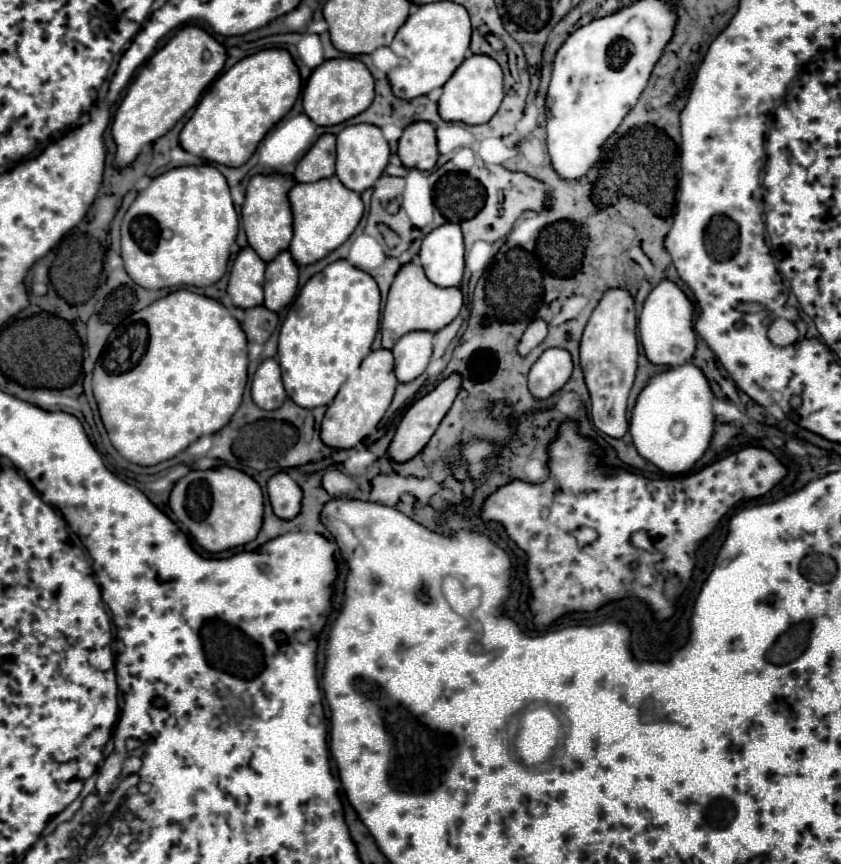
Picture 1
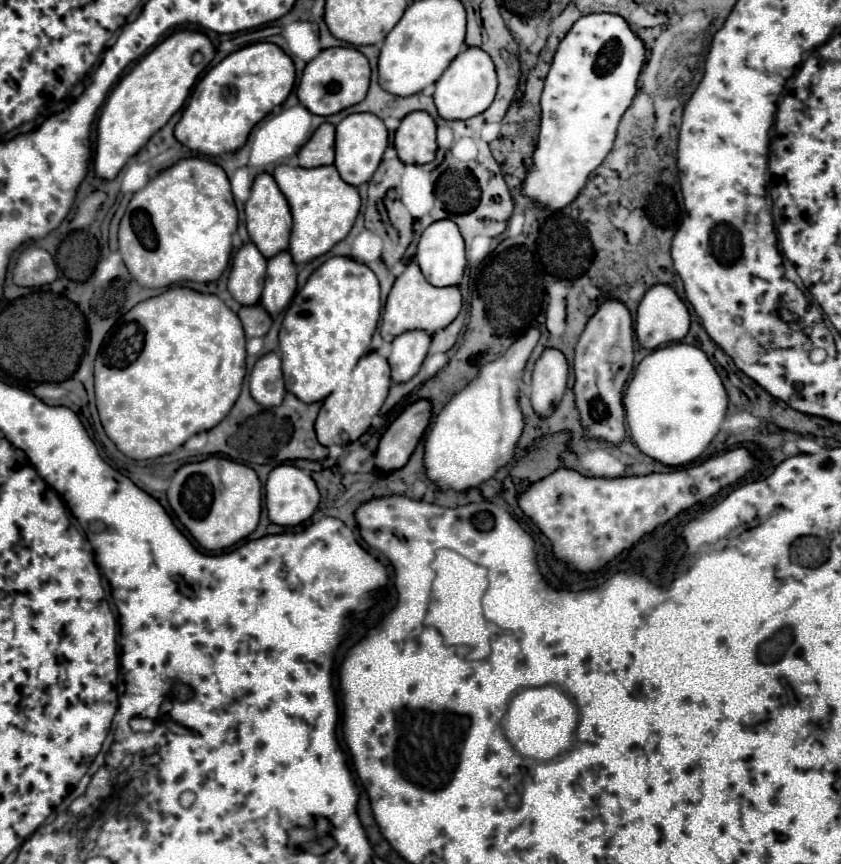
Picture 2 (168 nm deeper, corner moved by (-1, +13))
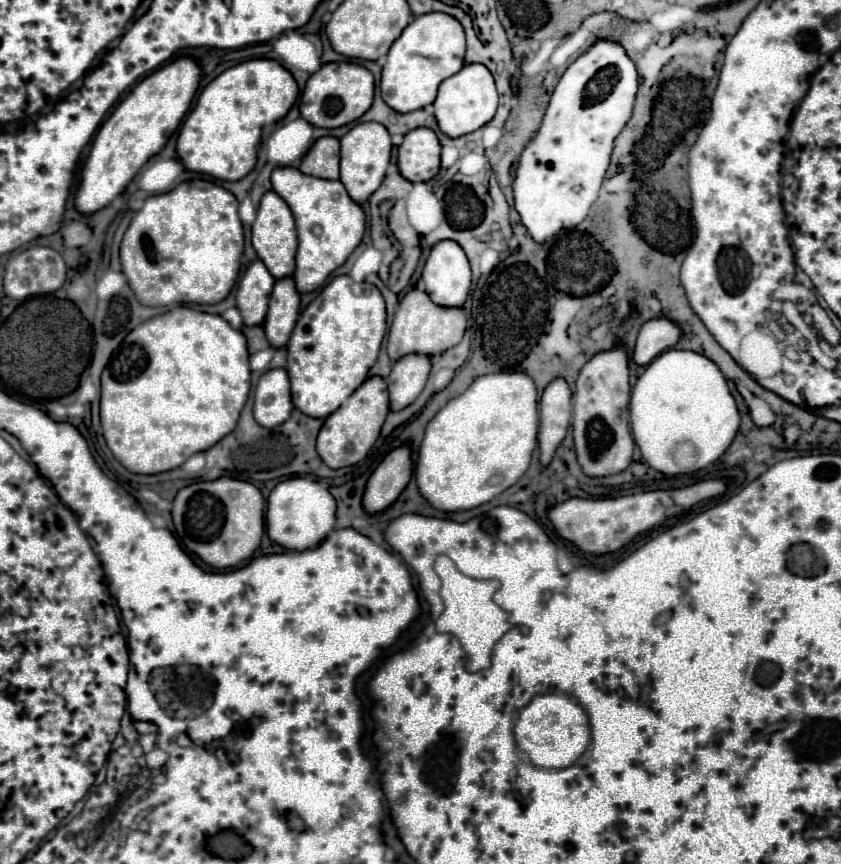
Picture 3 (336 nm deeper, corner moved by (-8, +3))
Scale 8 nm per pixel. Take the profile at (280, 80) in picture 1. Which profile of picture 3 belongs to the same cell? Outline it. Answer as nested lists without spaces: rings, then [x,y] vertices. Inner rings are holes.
[[[254,58],[242,64],[236,64],[214,78],[198,96],[194,110],[188,114],[182,130],[178,134],[176,152],[180,162],[194,172],[204,172],[220,180],[240,180],[244,178],[256,164],[256,148],[262,136],[262,128],[282,120],[292,104],[298,98],[298,84],[294,76],[276,60]]]

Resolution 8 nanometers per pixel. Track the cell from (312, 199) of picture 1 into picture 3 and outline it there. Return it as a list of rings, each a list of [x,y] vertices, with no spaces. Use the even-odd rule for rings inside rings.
[[[276,168],[272,172],[272,190],[286,200],[290,206],[294,220],[296,220],[296,230],[298,230],[298,252],[296,252],[296,272],[294,272],[294,282],[298,282],[300,292],[310,292],[326,282],[326,278],[346,262],[346,258],[354,252],[354,248],[360,244],[366,228],[366,216],[360,204],[356,204],[344,184],[340,180],[322,180],[314,178],[308,174],[302,174],[298,168]]]

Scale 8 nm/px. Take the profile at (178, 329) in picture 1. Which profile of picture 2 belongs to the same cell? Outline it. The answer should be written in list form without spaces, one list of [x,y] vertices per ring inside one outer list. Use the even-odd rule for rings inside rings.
[[[169,288],[167,292],[163,292],[155,298],[139,302],[123,318],[119,318],[119,322],[111,328],[111,332],[105,336],[105,342],[95,360],[95,396],[97,396],[97,410],[99,410],[99,418],[101,418],[105,434],[115,442],[115,446],[125,456],[129,456],[133,460],[149,460],[149,458],[159,458],[159,456],[171,454],[175,448],[185,444],[193,434],[211,430],[215,424],[219,424],[219,420],[223,420],[223,416],[229,414],[231,406],[235,404],[235,400],[241,392],[241,384],[245,378],[245,356],[247,354],[245,354],[243,326],[239,324],[239,318],[235,316],[235,312],[231,312],[223,304],[223,300],[219,300],[217,296],[199,294],[189,288]]]

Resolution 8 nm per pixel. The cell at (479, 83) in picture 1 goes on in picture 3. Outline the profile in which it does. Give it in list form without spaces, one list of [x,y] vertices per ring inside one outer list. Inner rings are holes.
[[[466,64],[458,74],[446,78],[440,84],[438,96],[434,100],[434,110],[436,110],[434,116],[438,120],[438,126],[450,138],[458,138],[478,130],[480,126],[484,126],[494,118],[496,108],[498,108],[496,84],[490,70],[482,64]]]

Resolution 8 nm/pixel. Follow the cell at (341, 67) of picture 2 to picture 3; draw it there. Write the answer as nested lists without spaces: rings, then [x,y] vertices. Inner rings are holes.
[[[330,62],[308,78],[300,98],[300,114],[318,128],[338,128],[358,120],[372,106],[372,98],[374,76],[370,70],[354,62]]]

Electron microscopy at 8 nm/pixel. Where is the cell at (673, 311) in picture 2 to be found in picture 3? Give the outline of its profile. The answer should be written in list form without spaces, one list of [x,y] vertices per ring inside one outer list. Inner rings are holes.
[[[658,316],[642,324],[634,346],[634,362],[650,364],[666,348],[674,346],[682,338],[682,328],[668,316]]]

